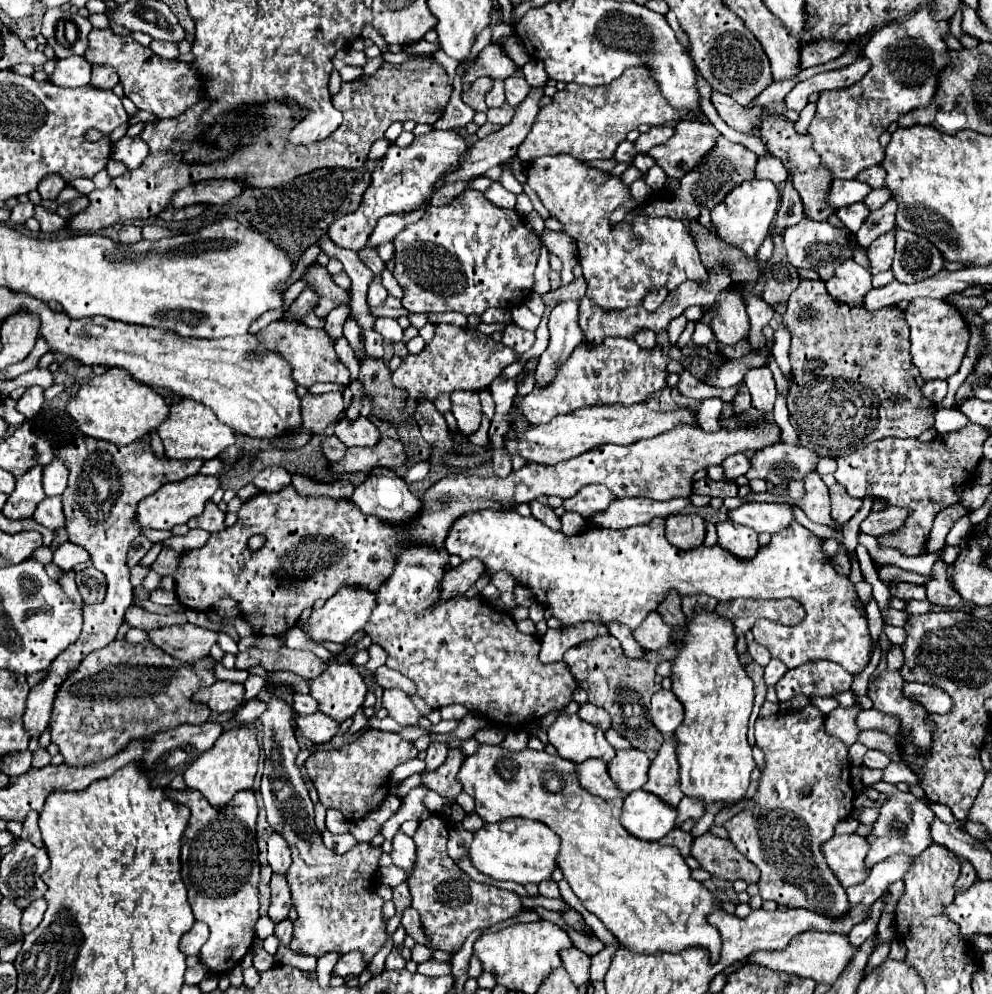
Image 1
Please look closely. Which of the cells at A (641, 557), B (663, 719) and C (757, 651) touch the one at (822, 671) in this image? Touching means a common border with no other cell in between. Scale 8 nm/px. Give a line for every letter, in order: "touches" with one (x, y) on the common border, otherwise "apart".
A: touches (824, 659)
B: apart
C: apart

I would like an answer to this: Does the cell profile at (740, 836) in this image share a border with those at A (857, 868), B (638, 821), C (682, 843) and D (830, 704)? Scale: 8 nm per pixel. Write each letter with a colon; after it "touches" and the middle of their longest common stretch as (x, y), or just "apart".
A: touches (828, 864)
B: apart
C: apart
D: touches (817, 708)

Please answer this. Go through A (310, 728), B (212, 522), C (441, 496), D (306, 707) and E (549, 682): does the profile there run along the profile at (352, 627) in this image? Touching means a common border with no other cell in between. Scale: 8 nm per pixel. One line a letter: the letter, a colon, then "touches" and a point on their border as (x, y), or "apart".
A: apart
B: apart
C: touches (352, 585)
D: apart
E: touches (372, 610)

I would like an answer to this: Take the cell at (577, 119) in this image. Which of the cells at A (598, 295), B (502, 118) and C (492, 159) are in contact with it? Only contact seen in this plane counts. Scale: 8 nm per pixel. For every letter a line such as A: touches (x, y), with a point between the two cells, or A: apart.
A: touches (556, 154)
B: apart
C: touches (529, 131)

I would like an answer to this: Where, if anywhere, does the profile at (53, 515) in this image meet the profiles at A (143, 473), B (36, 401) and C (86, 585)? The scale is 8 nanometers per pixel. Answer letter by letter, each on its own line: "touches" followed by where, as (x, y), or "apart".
A: touches (62, 510)
B: apart
C: apart

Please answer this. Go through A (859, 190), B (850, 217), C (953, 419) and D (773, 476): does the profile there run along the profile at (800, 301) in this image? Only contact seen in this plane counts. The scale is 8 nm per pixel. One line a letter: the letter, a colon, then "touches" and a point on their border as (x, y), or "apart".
A: apart
B: apart
C: touches (934, 418)
D: touches (811, 449)

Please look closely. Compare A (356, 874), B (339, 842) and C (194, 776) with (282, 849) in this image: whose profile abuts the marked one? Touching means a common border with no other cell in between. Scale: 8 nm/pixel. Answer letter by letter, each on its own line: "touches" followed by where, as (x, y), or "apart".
A: touches (288, 847)
B: apart
C: apart

